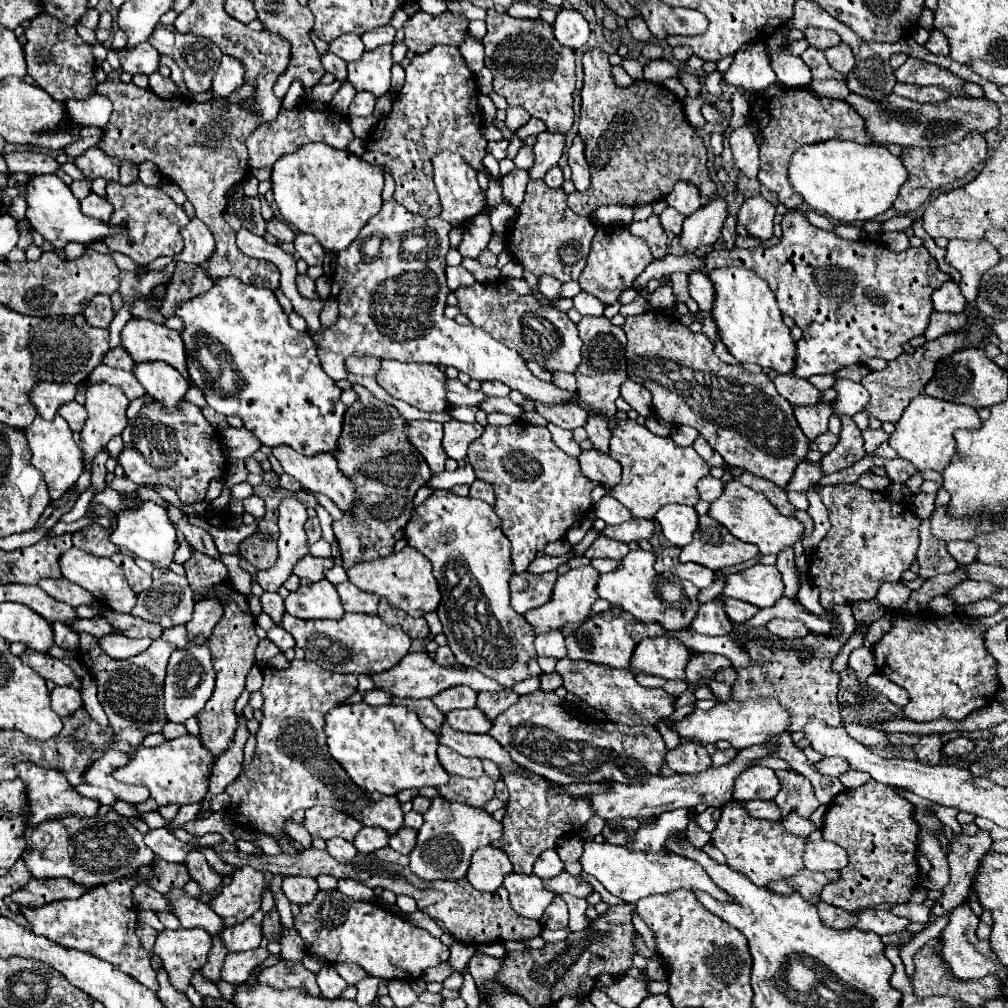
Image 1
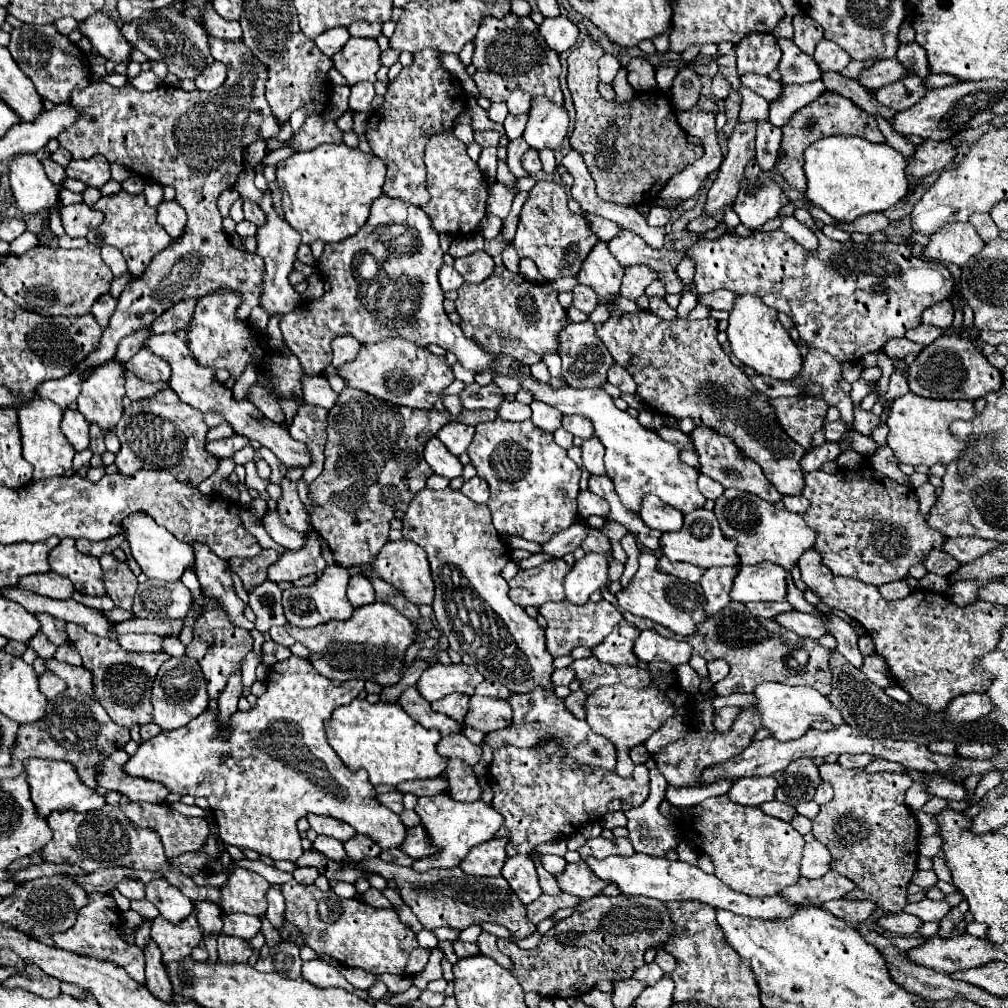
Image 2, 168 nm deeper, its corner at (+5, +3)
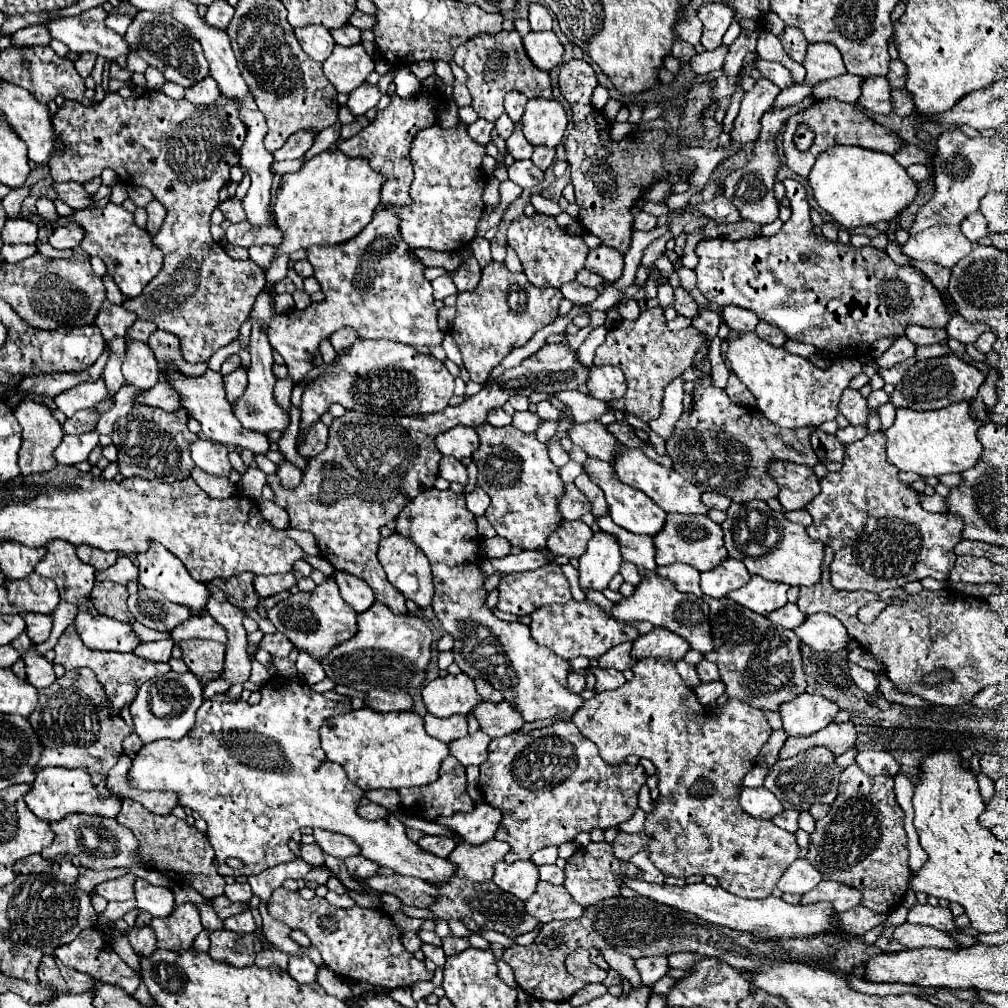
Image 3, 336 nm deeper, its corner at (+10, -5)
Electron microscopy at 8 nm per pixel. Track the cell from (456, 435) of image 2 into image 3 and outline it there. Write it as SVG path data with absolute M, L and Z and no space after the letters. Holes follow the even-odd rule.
M458 426L438 436L436 446L444 456L454 456L456 460L462 460L472 456L472 452L480 446L480 438L474 428Z

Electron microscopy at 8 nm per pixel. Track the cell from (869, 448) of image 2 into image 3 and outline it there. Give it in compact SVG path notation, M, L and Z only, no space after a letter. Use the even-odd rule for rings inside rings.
M876 432L876 434L870 434L866 436L866 440L858 440L858 442L852 442L852 444L846 444L846 456L842 460L842 470L840 472L828 472L822 480L820 480L820 494L806 506L806 510L812 514L814 522L806 528L808 534L816 540L822 540L826 546L830 546L834 550L834 562L830 566L830 574L832 574L832 586L838 588L838 590L868 590L868 592L882 592L882 590L888 590L888 588L902 588L906 582L912 582L912 580L922 580L926 576L930 578L936 578L936 580L948 580L948 574L956 562L956 554L954 554L954 546L962 540L962 528L964 528L964 520L956 514L932 514L932 512L926 512L922 506L920 506L920 494L910 486L910 484L904 484L900 478L898 478L898 468L894 468L892 464L888 464L886 460L886 436L884 432Z

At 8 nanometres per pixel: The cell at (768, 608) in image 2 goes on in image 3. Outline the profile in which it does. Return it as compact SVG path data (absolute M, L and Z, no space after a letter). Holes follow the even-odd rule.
M786 604L786 606L782 606L782 608L774 610L774 612L770 612L768 618L770 618L774 624L778 624L778 626L784 626L784 628L794 630L794 628L798 628L798 626L806 620L806 614L800 612L796 604Z

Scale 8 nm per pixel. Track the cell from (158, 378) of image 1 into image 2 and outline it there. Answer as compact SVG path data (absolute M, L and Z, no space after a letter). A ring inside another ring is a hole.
M141 348L125 366L129 372L133 372L143 382L169 382L171 368L163 358L155 356L151 350Z

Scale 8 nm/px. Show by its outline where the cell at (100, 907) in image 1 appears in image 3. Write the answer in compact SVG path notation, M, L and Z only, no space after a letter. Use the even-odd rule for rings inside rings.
M86 928L86 932L80 932L80 934L76 936L76 940L72 940L70 944L60 946L54 954L56 954L56 958L58 958L64 966L74 968L74 970L78 970L78 972L84 972L84 974L92 976L94 980L98 980L98 982L102 982L102 984L118 986L118 988L126 990L130 996L136 992L136 988L138 988L138 984L140 984L138 974L112 950L112 946L110 946L106 940L102 940L102 936L98 934L98 928L92 928L92 930Z

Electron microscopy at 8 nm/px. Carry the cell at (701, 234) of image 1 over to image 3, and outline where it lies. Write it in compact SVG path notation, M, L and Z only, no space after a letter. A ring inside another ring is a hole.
M758 78L754 88L744 94L742 104L740 104L740 114L734 120L734 130L732 130L732 140L746 146L754 142L754 136L758 136L758 124L762 114L772 106L776 96L780 94L780 88L770 82L768 78Z

